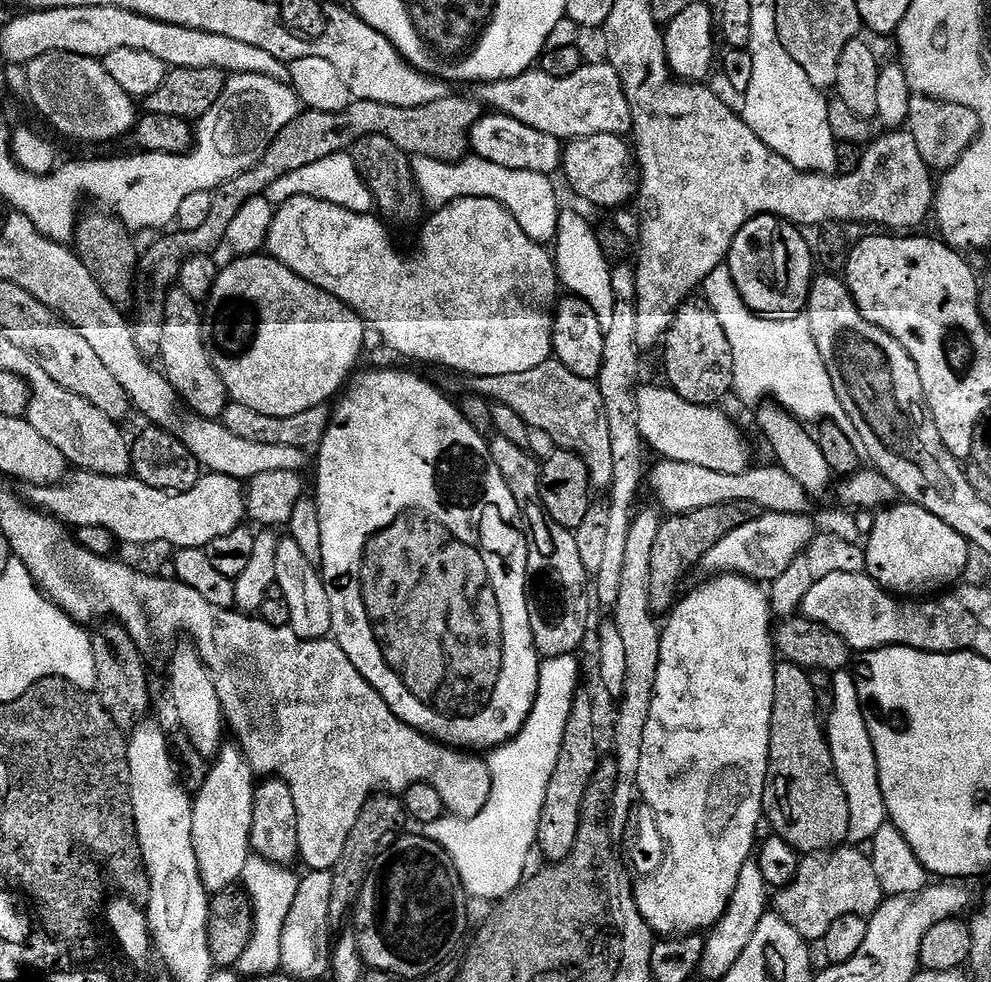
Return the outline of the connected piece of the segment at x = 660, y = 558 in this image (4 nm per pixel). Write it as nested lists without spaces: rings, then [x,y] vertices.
[[[723,504],[713,508],[703,508],[697,512],[688,512],[684,516],[668,516],[654,538],[654,551],[650,558],[650,606],[653,613],[668,614],[675,609],[681,595],[680,583],[688,576],[692,567],[699,565],[711,548],[718,546],[726,534],[744,523],[746,513],[743,507]]]

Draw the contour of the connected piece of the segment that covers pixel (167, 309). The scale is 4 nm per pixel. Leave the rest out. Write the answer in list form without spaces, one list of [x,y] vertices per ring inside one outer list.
[[[176,286],[169,291],[164,303],[164,325],[158,341],[162,371],[168,377],[179,399],[192,404],[195,415],[210,420],[223,417],[228,407],[228,391],[212,361],[212,354],[204,345],[202,308],[197,300],[190,298],[184,289]]]

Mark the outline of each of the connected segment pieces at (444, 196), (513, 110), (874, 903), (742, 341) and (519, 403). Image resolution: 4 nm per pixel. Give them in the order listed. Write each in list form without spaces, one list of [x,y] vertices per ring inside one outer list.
[[[468,154],[463,160],[451,162],[417,156],[412,160],[412,173],[416,175],[416,185],[429,209],[444,208],[452,200],[463,196],[485,196],[503,204],[531,240],[552,242],[556,239],[562,204],[556,201],[556,188],[548,181],[551,179],[545,173],[506,170],[506,166],[494,166],[494,162],[486,162],[475,154]]]
[[[607,62],[585,63],[566,78],[554,78],[539,70],[529,70],[515,78],[481,84],[478,91],[479,103],[488,107],[485,109],[501,116],[513,116],[518,122],[526,122],[526,126],[534,126],[534,130],[557,136],[562,142],[594,134],[624,136],[633,131],[632,111],[628,95],[624,93],[624,83]]]
[[[852,851],[856,852],[848,852],[845,856],[833,855],[831,858],[828,858],[833,858],[833,860],[828,860],[825,864],[819,864],[819,862],[816,861],[819,859],[816,858],[805,859],[803,863],[801,863],[800,869],[796,872],[795,880],[777,895],[780,896],[777,900],[775,897],[775,911],[804,941],[823,941],[824,935],[830,930],[830,926],[834,926],[834,922],[838,922],[847,916],[871,918],[871,916],[879,910],[880,905],[884,903],[886,897],[882,886],[878,882],[878,874],[874,874],[874,866],[872,865],[871,859],[869,859],[865,853],[864,856],[860,853],[863,851]]]
[[[726,266],[708,275],[702,285],[703,292],[703,299],[712,307],[714,314],[718,314],[718,320],[722,322],[722,330],[726,330],[726,338],[730,338],[730,350],[734,354],[734,382],[732,383],[734,396],[737,396],[744,404],[752,404],[751,406],[759,406],[771,398],[801,422],[809,422],[808,420],[831,422],[841,428],[847,436],[852,437],[856,448],[862,449],[862,438],[856,435],[854,422],[850,422],[838,394],[834,394],[834,382],[830,378],[826,362],[816,345],[811,322],[807,315],[788,314],[783,318],[773,318],[768,314],[753,312],[740,296],[736,282]]]
[[[553,358],[534,366],[534,370],[525,370],[522,374],[498,374],[497,376],[478,376],[471,381],[471,391],[483,396],[489,402],[514,410],[518,418],[528,423],[529,429],[545,432],[556,443],[557,449],[578,454],[586,462],[592,479],[593,489],[611,489],[614,478],[614,457],[610,447],[610,422],[606,422],[606,406],[596,380],[587,380]]]

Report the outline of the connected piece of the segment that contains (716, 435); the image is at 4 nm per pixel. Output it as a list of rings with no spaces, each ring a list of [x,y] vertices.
[[[641,387],[636,394],[638,430],[645,445],[657,452],[657,457],[718,470],[718,474],[742,474],[753,467],[752,448],[740,428],[719,407],[686,402],[673,388]]]

